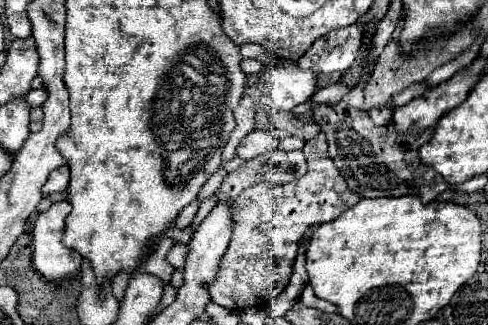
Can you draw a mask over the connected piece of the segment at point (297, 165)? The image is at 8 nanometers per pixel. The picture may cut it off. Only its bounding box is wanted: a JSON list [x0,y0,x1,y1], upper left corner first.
[217,149,307,203]

